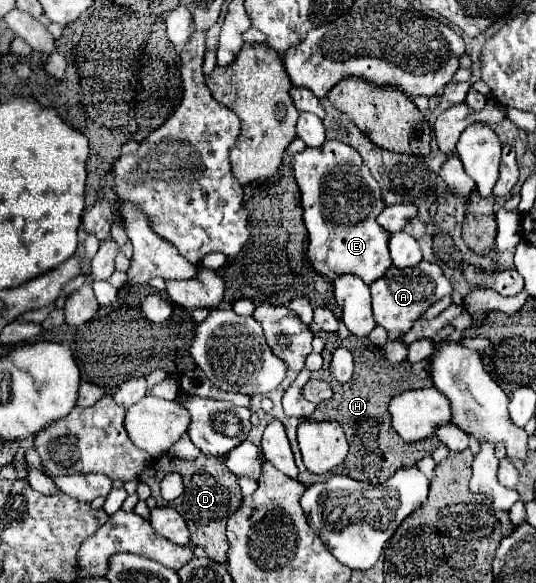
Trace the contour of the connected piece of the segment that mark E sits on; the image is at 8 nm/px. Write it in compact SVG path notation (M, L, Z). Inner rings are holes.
M326 141L320 147L306 147L304 151L294 153L292 169L294 169L294 177L296 177L296 183L302 193L304 225L308 229L308 239L310 239L308 259L310 259L312 267L328 277L336 277L342 273L360 275L366 285L380 279L392 265L392 259L388 253L390 233L384 231L376 223L376 217L384 209L382 199L380 199L380 187L378 187L376 179L370 175L368 167L362 163L362 157L358 155L358 151L340 141Z

